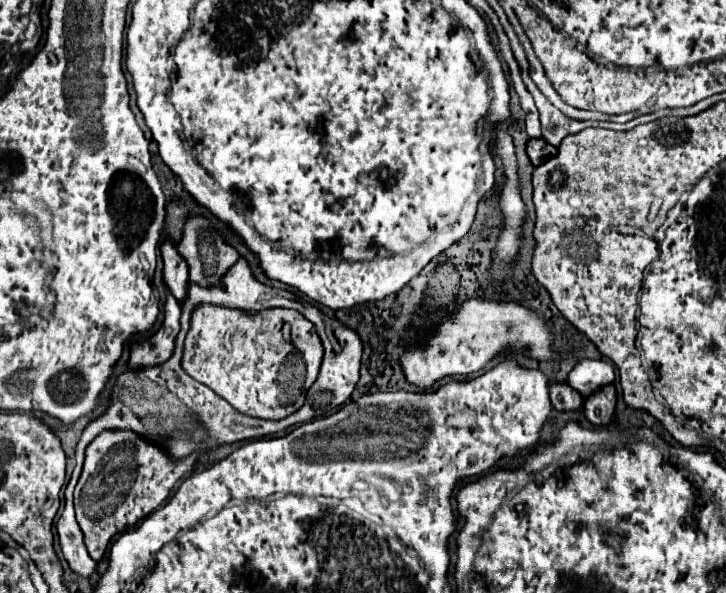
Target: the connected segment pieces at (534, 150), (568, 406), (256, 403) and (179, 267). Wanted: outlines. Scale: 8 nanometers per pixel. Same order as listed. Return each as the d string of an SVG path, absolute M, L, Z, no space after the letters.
M538 137L538 139L530 139L526 151L528 151L528 157L530 157L530 161L532 161L534 167L546 163L548 159L552 159L552 157L558 153L556 147L550 145L548 141L544 141L542 137Z
M568 383L550 385L550 401L552 407L558 411L572 411L582 407L582 395L576 389L572 389Z
M200 303L192 311L182 369L214 389L240 413L284 419L304 403L308 387L316 381L322 353L324 347L312 321L300 311L274 307L246 313L244 309Z
M164 241L162 245L162 259L164 259L164 281L172 295L182 301L188 285L188 263L186 259L178 253L176 245L172 241Z

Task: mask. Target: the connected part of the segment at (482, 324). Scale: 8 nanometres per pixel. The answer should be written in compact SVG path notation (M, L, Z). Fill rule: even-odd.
M468 299L458 313L454 313L448 319L442 321L442 325L438 327L438 331L428 339L424 351L408 351L400 359L400 363L402 363L402 369L404 369L406 379L410 383L414 383L414 385L418 385L418 387L424 389L424 387L430 387L440 377L446 377L446 375L466 375L466 373L474 373L474 371L482 369L484 363L488 359L492 359L494 355L498 355L504 347L516 347L516 349L530 347L530 355L534 359L552 359L550 343L552 343L552 335L550 335L546 323L536 313L520 307L518 303Z

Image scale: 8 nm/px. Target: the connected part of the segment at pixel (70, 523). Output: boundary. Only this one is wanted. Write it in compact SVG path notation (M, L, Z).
M74 479L66 491L66 505L64 505L64 511L56 523L56 529L58 529L62 553L70 565L70 569L82 577L90 577L96 571L96 561L90 557L90 553L84 545L82 531L80 531L76 517L74 517L74 507L72 507L72 497L70 497L72 487L74 487Z

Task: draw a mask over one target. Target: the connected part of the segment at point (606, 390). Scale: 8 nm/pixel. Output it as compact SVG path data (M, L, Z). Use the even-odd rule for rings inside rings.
M604 385L584 399L584 415L592 425L600 427L612 421L614 405L616 405L614 385Z

